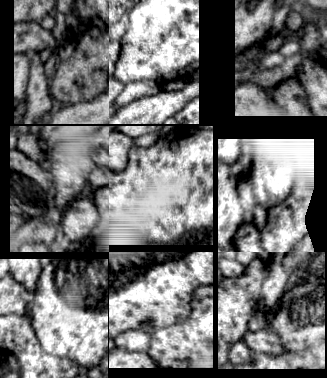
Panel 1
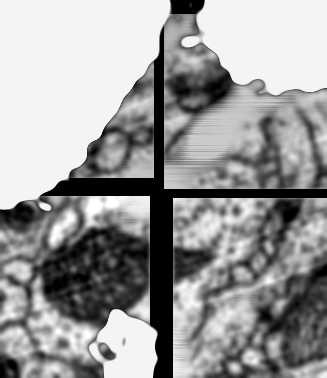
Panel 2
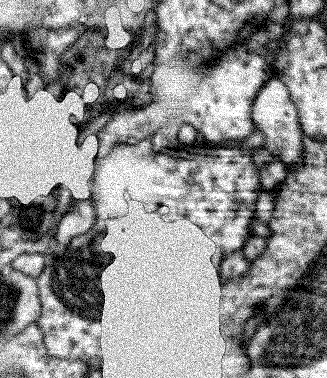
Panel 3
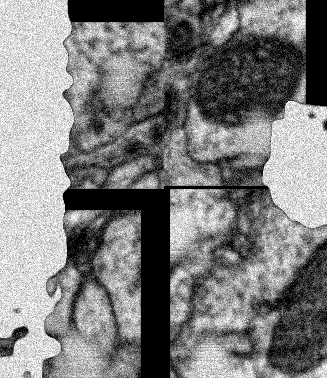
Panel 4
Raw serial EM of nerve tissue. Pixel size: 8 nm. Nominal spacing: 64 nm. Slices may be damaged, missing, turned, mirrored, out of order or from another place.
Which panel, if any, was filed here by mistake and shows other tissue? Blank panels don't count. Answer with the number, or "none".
none

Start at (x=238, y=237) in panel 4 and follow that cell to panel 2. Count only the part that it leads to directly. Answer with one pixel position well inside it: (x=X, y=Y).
(x=259, y=262)

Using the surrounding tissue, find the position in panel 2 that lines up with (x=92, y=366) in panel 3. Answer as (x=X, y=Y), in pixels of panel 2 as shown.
(x=82, y=370)

